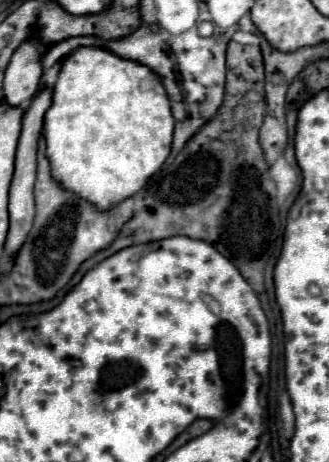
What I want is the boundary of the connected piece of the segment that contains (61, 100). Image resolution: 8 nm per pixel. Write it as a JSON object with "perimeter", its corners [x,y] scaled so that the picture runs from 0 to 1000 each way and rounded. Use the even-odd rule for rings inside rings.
{"perimeter":[[[246,100],[185,134],[155,216],[161,221],[131,255],[131,299],[143,346],[155,355],[155,385],[185,407],[277,437],[301,459],[325,459],[362,437],[410,424],[520,333],[532,260],[489,173],[447,143],[362,126],[319,104]]]}

